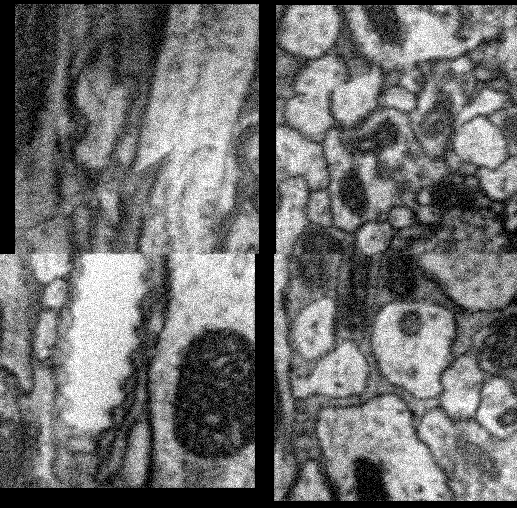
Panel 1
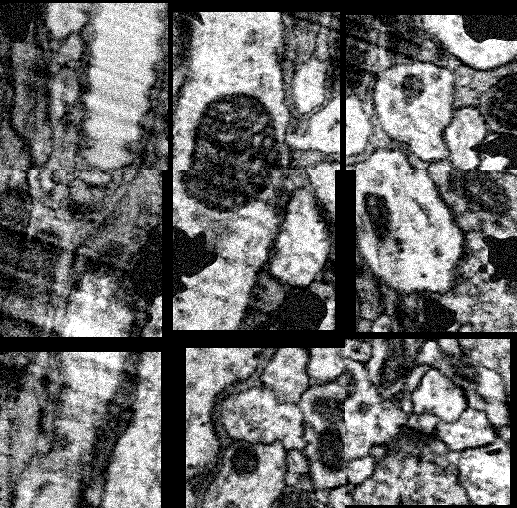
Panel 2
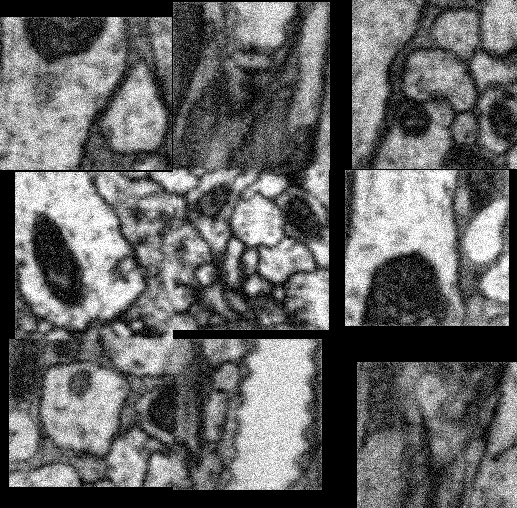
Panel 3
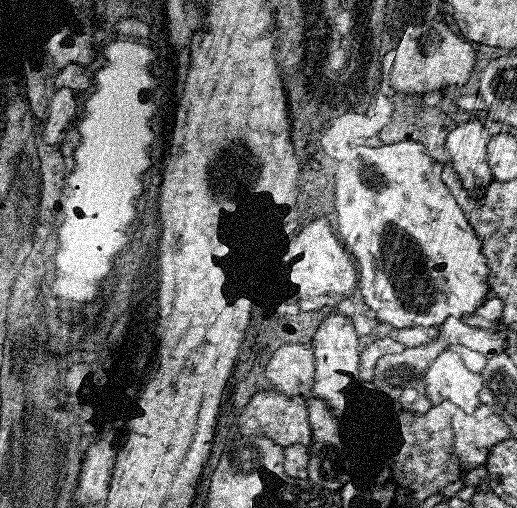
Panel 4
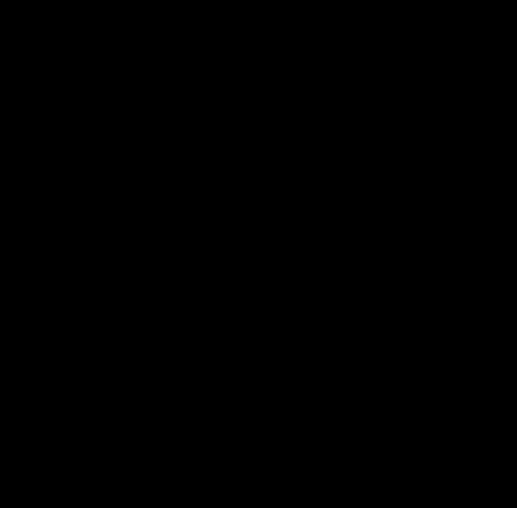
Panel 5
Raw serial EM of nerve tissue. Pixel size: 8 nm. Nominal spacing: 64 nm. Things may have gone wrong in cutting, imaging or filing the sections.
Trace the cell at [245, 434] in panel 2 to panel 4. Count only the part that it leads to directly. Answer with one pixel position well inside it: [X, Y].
[285, 420]

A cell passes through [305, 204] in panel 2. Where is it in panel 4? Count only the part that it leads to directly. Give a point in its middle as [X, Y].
[315, 268]

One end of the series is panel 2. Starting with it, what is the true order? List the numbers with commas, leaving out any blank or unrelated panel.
2, 1, 3, 4

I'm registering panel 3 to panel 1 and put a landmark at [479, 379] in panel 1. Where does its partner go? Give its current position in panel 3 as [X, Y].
[145, 442]

